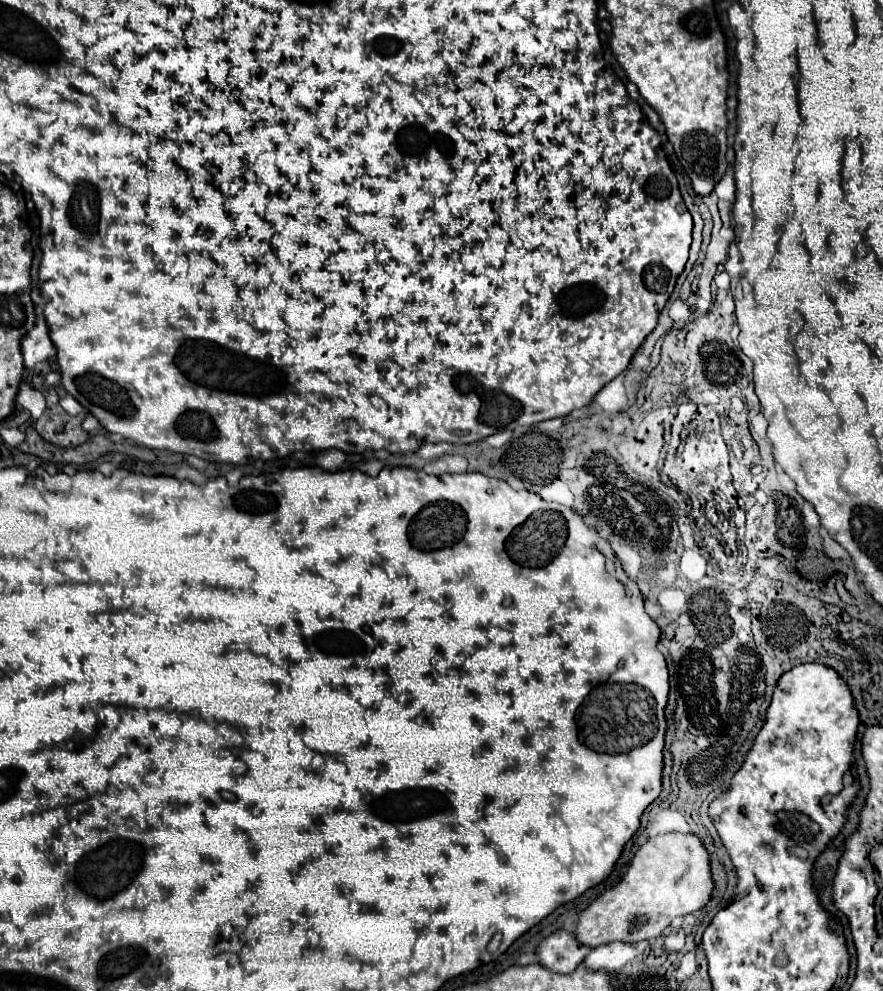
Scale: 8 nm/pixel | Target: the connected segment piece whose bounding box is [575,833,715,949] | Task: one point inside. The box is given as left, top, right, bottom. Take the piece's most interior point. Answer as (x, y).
(670, 875)

